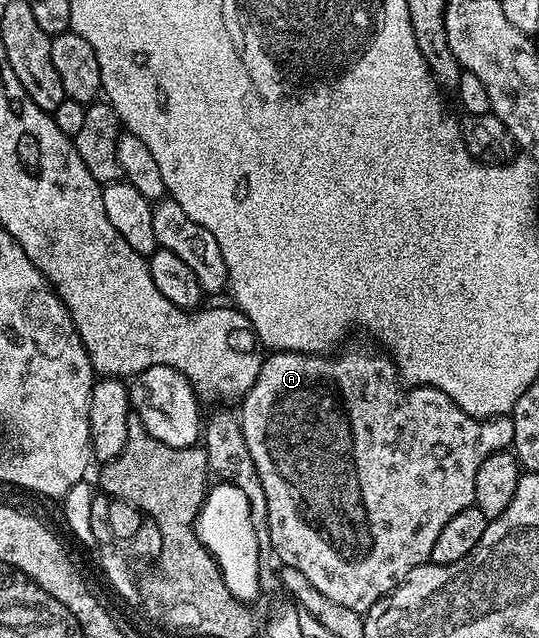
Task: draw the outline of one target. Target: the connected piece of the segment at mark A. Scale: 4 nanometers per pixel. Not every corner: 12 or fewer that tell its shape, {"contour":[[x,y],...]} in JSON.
{"contour":[[390,356],[237,413],[284,566],[366,614],[515,443]]}

